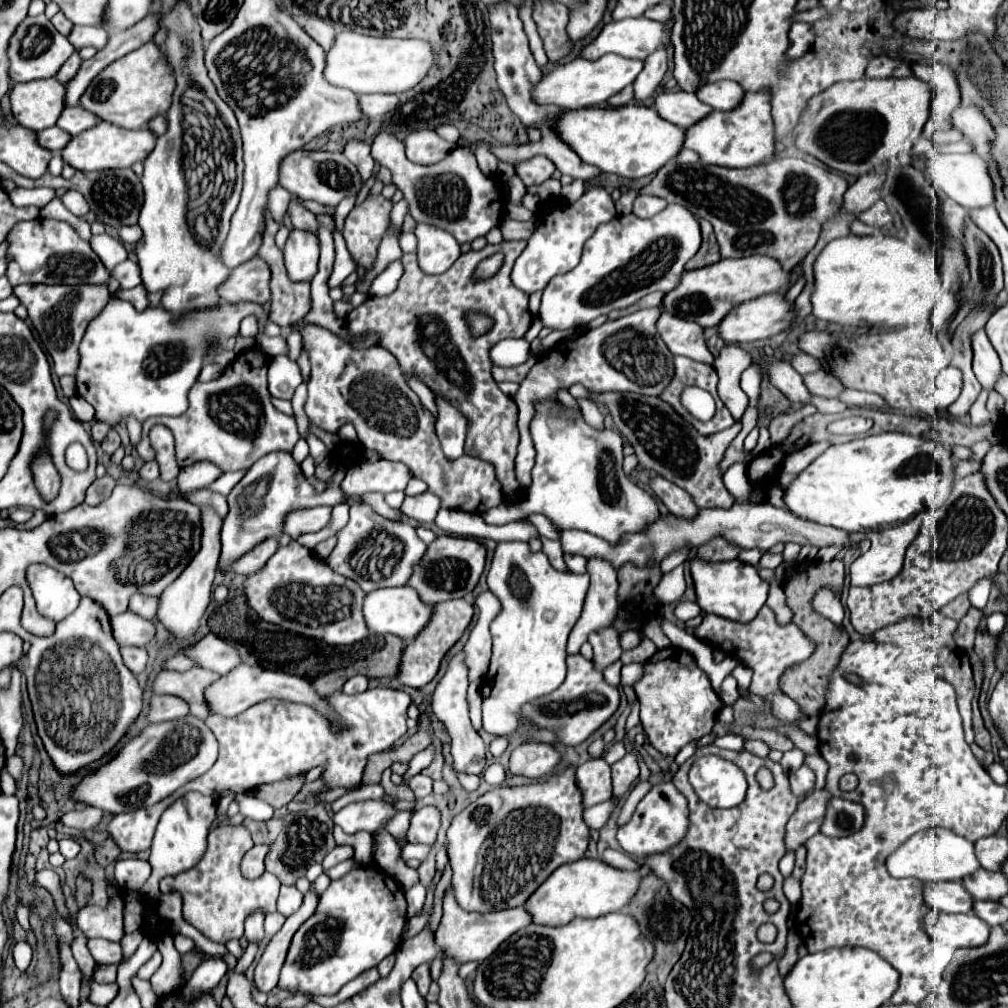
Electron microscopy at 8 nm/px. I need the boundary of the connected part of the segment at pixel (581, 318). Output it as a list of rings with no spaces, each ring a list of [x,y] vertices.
[[[670,203],[650,219],[640,219],[632,213],[618,215],[612,221],[600,225],[594,231],[594,235],[584,243],[580,263],[570,273],[558,275],[548,283],[540,305],[540,319],[544,327],[550,329],[576,329],[600,315],[608,315],[612,309],[624,309],[652,291],[666,293],[678,285],[686,261],[694,257],[698,247],[700,247],[698,219],[690,215],[690,211],[686,211],[686,207],[682,205]]]

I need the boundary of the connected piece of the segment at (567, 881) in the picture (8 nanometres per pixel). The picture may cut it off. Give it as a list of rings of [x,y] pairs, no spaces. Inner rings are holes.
[[[580,859],[576,863],[568,863],[558,867],[524,903],[524,909],[530,913],[532,923],[560,927],[570,923],[574,917],[594,919],[606,913],[620,911],[628,905],[638,889],[642,871],[620,871],[596,859]]]

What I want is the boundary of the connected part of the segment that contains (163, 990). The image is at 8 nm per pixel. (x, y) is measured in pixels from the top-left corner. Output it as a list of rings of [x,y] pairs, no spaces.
[[[168,933],[158,935],[156,945],[164,957],[164,961],[162,961],[160,969],[152,975],[150,983],[152,983],[154,993],[162,997],[184,985],[184,971],[182,971],[182,963],[180,963],[180,953],[176,951],[176,947],[172,943],[172,935],[168,935]]]

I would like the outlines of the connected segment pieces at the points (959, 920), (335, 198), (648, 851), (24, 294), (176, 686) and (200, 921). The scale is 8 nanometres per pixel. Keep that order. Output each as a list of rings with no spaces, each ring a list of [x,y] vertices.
[[[928,911],[924,915],[924,931],[930,939],[952,947],[978,947],[980,943],[986,943],[990,927],[972,913],[948,915]]]
[[[296,149],[282,159],[278,183],[292,195],[304,201],[314,199],[322,205],[338,205],[346,195],[358,193],[362,189],[362,181],[356,167],[342,153],[306,151],[306,149]]]
[[[662,781],[654,785],[646,797],[638,803],[632,819],[618,829],[618,843],[620,847],[638,859],[646,859],[656,853],[666,853],[670,847],[678,845],[686,831],[688,831],[688,801],[682,797],[682,793],[674,787],[672,781]]]
[[[16,285],[14,295],[22,301],[22,305],[28,309],[28,317],[34,325],[34,329],[40,335],[42,345],[50,353],[54,361],[54,371],[58,377],[62,375],[76,375],[78,371],[78,345],[86,333],[86,327],[92,319],[98,317],[98,313],[108,303],[108,289],[106,285],[88,287],[68,287],[68,285]]]
[[[192,667],[184,673],[178,671],[160,671],[152,683],[154,695],[176,695],[190,703],[190,713],[198,719],[206,719],[210,711],[206,711],[206,703],[202,701],[202,689],[218,679],[212,671],[202,667]]]
[[[220,825],[208,833],[208,851],[202,861],[180,875],[166,877],[160,881],[160,893],[180,891],[184,899],[184,921],[194,925],[212,941],[224,943],[228,939],[238,939],[244,935],[244,919],[254,909],[264,909],[266,913],[276,911],[278,897],[278,877],[264,873],[258,879],[246,879],[240,873],[242,855],[252,849],[250,831],[244,825]]]

